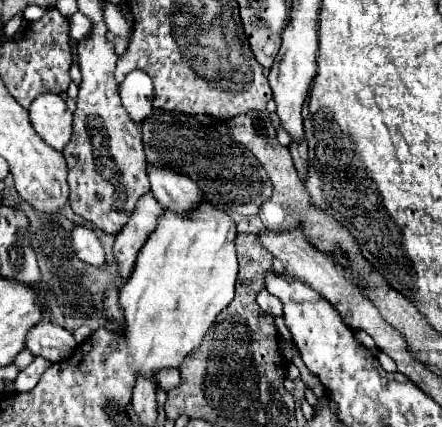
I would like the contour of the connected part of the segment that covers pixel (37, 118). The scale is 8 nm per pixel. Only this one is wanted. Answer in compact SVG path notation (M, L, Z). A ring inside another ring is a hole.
M43 95L31 103L29 109L31 125L45 143L61 151L71 137L73 113L67 109L59 95Z

